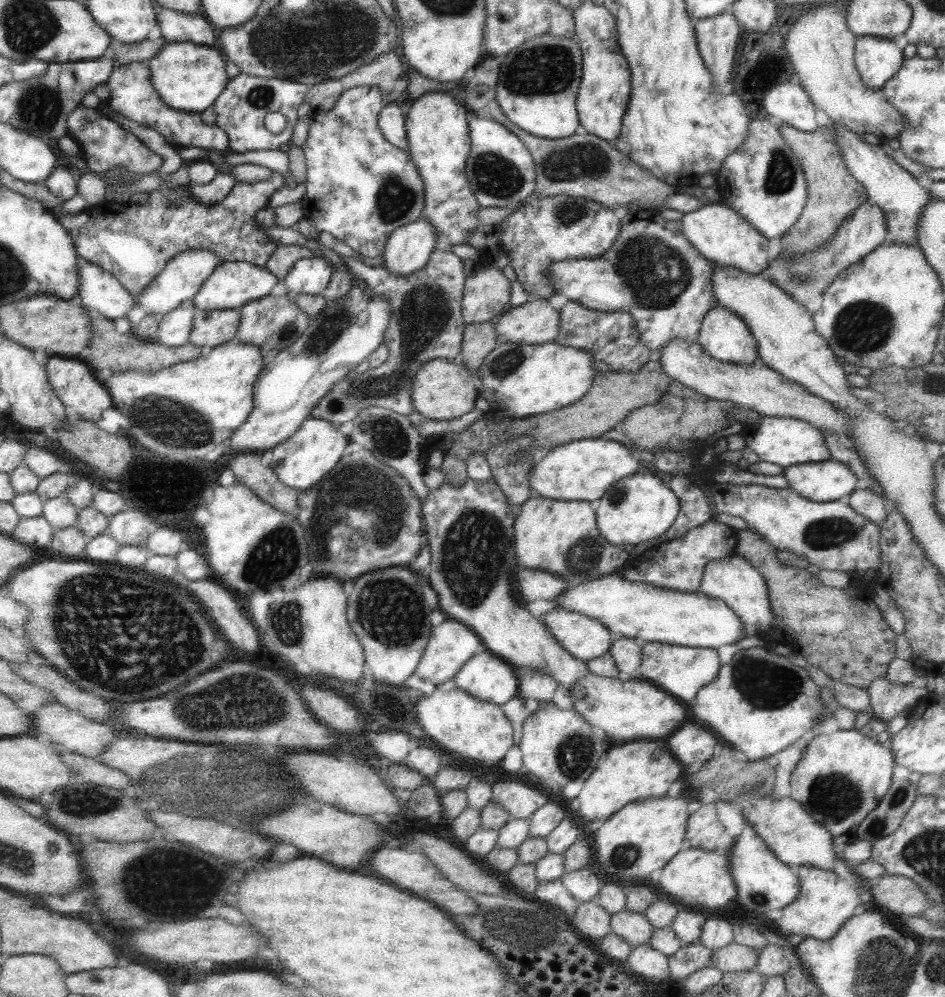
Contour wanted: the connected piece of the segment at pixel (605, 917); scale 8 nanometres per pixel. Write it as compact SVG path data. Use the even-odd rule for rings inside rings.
M597 898L590 902L579 903L571 916L571 924L574 928L594 943L611 933L610 921L611 914L601 907Z

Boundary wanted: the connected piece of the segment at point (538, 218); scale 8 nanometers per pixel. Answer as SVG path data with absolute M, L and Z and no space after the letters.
M534 192L495 227L502 245L506 247L509 265L516 272L517 282L523 285L529 296L548 299L555 294L553 286L547 283L548 266L564 260L602 256L618 239L622 223L614 215L613 209L590 199L564 194L537 196Z

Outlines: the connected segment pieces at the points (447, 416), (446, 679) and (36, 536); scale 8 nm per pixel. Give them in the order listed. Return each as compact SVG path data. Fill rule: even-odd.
M437 358L426 362L413 376L411 397L413 410L432 421L448 421L468 414L480 396L475 375L459 361Z
M454 620L444 621L440 626L432 628L432 636L428 638L422 658L419 660L415 675L435 686L451 684L458 670L475 654L486 650L480 637L473 631Z
M38 516L20 519L11 532L11 537L26 546L44 550L49 545L53 532L50 523L44 517Z

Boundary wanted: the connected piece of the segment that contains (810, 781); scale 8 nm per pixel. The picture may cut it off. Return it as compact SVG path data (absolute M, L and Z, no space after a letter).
M838 730L816 735L791 774L790 798L801 802L804 810L833 836L833 845L850 842L864 816L876 808L888 792L895 767L888 744L866 736L859 730Z

